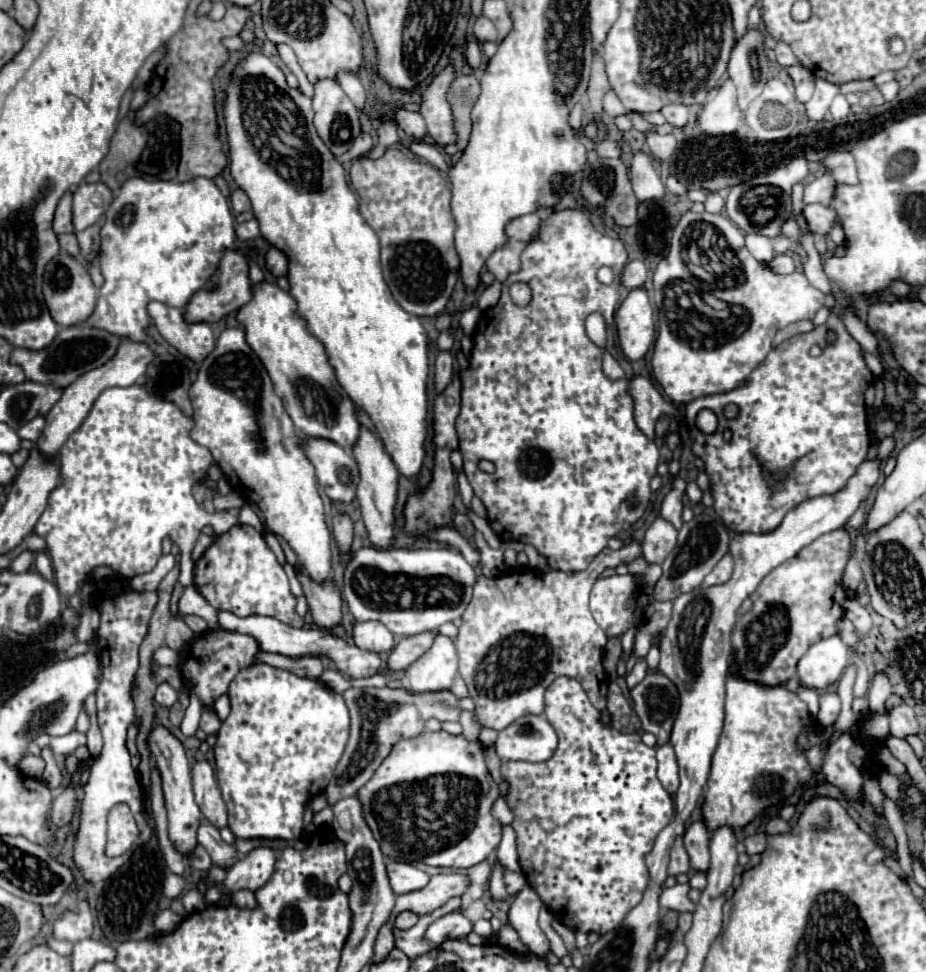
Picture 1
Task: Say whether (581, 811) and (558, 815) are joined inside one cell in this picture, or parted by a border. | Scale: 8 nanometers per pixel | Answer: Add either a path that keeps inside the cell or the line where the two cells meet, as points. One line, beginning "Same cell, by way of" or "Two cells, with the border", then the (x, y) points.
Same cell, by way of (567, 813)

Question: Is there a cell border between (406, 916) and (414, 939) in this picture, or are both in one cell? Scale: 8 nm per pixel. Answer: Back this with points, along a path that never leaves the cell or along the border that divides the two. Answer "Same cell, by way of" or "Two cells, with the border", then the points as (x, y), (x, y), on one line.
Two cells, with the border (394, 926), (397, 927), (397, 929), (405, 930), (411, 929), (411, 927), (414, 927), (418, 923)

